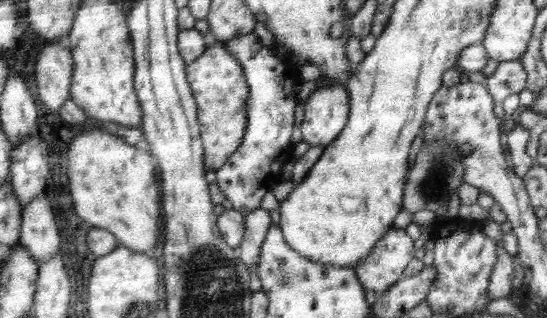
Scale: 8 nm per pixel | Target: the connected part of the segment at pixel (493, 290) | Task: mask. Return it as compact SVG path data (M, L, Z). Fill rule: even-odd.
M499 248L497 263L490 275L487 297L489 300L501 299L511 295L513 276L516 268L514 257L508 254L504 248Z

